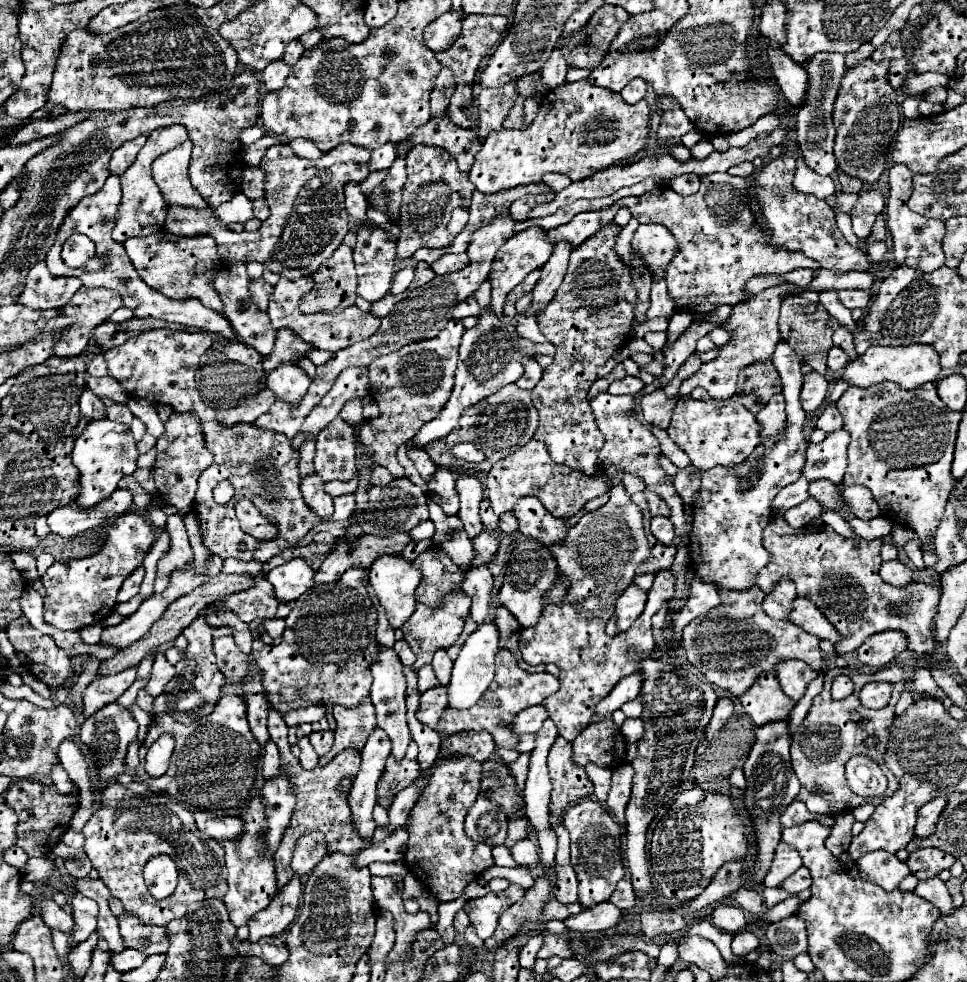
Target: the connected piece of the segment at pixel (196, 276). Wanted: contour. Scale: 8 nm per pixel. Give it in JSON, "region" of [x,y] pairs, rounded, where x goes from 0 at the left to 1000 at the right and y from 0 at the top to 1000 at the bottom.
{"region":[[[166,234],[163,237],[146,241],[147,243],[132,243],[128,247],[130,258],[141,272],[143,280],[161,294],[163,298],[176,302],[176,304],[207,304],[213,313],[221,317],[230,317],[232,309],[228,307],[228,300],[223,298],[219,286],[223,284],[228,262],[221,256],[221,243],[215,239],[203,239],[203,241],[184,241]]]}

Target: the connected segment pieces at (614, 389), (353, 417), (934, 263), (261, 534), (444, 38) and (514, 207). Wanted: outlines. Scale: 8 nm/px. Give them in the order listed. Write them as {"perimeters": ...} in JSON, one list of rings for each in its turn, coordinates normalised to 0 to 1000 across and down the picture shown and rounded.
{"perimeters":[[[[647,382],[645,386],[633,388],[629,400],[633,400],[633,402],[658,402],[664,394],[666,394],[666,390],[664,390],[660,384]]],[[[368,404],[368,406],[360,408],[360,410],[356,412],[356,416],[352,419],[352,425],[354,425],[356,429],[360,429],[360,431],[376,431],[378,427],[376,427],[376,423],[374,423],[374,406]]],[[[925,166],[918,178],[918,188],[920,188],[920,197],[916,201],[916,229],[922,237],[925,243],[925,264],[922,270],[925,272],[943,272],[943,274],[951,274],[953,278],[962,278],[968,276],[976,270],[976,256],[974,256],[974,241],[976,241],[976,225],[972,223],[960,223],[953,219],[947,219],[945,215],[939,213],[939,203],[943,199],[945,186],[943,186],[945,176],[931,166]]],[[[250,508],[244,512],[244,526],[248,531],[248,537],[254,543],[263,545],[265,549],[281,549],[287,543],[281,526],[271,526],[263,516],[263,512],[256,508]]],[[[472,9],[472,11],[463,11],[463,13],[459,13],[459,17],[453,17],[451,21],[447,21],[447,25],[443,25],[443,30],[438,32],[438,44],[443,46],[443,50],[447,50],[451,54],[463,50],[476,36],[478,19],[480,19],[480,11]]],[[[569,195],[569,197],[558,197],[558,199],[548,199],[548,197],[546,197],[546,201],[538,201],[538,203],[534,203],[534,205],[527,209],[529,223],[532,223],[532,225],[540,225],[552,209],[563,207],[563,205],[571,205],[571,203],[573,203],[573,197],[571,197],[571,195]]]]}

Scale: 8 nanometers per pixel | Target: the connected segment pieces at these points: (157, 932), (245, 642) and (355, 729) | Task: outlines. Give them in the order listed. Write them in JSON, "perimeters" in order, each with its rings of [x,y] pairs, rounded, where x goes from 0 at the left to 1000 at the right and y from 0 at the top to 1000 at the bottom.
{"perimeters":[[[[128,930],[126,934],[122,934],[124,938],[124,952],[130,960],[130,964],[143,966],[149,973],[157,973],[157,970],[172,970],[174,968],[174,956],[172,944],[155,944],[155,942],[147,942],[143,938],[143,934]]],[[[254,641],[254,643],[242,643],[242,653],[244,653],[244,657],[254,667],[259,665],[259,661],[261,661],[261,645],[259,645],[259,641]]],[[[374,714],[372,718],[360,722],[360,720],[345,720],[345,732],[350,736],[347,753],[343,763],[331,771],[331,779],[337,779],[341,773],[345,773],[354,763],[374,763],[383,744],[389,740],[389,730],[385,730],[385,718],[383,714]]]]}

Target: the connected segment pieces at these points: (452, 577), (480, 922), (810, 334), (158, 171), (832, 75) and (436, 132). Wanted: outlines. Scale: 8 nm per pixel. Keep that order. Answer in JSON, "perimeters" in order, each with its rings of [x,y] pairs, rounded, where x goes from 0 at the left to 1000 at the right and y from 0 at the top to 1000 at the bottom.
{"perimeters":[[[[447,557],[428,569],[428,575],[436,581],[436,592],[430,600],[432,612],[441,616],[453,616],[465,600],[476,600],[480,590],[478,579],[463,569],[459,561]]],[[[527,901],[523,907],[511,911],[505,909],[494,915],[486,915],[480,922],[480,928],[486,934],[486,942],[492,946],[492,952],[496,956],[505,956],[515,940],[515,934],[519,928],[523,928],[527,922],[538,918],[542,911],[542,905],[538,901]]],[[[817,300],[817,302],[813,302],[809,307],[805,329],[807,329],[809,347],[815,349],[823,357],[823,362],[827,364],[827,368],[836,370],[844,380],[856,382],[854,364],[856,364],[858,353],[860,353],[860,339],[865,337],[865,333],[869,329],[858,323],[858,319],[852,315],[852,311],[838,309],[829,300]]],[[[193,142],[174,156],[165,158],[157,166],[157,180],[174,209],[213,213],[215,207],[211,201],[207,201],[207,197],[203,197],[203,192],[199,192],[194,178],[199,152],[199,144]]],[[[844,54],[844,58],[836,60],[834,74],[836,74],[836,95],[831,99],[831,105],[823,113],[825,150],[838,172],[842,172],[848,178],[858,178],[865,172],[865,162],[860,158],[862,140],[865,140],[865,131],[860,125],[860,113],[862,113],[867,91],[869,91],[869,82],[875,74],[873,56],[871,54]]],[[[461,115],[430,131],[424,142],[428,148],[451,148],[461,152],[472,162],[476,174],[484,174],[488,170],[490,158],[498,148],[490,131],[478,131],[469,127]]]]}

